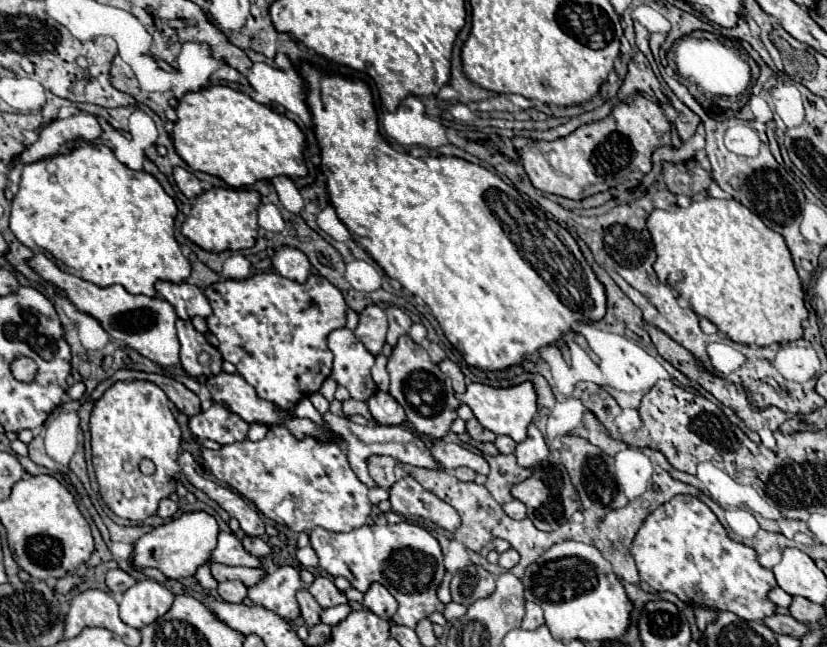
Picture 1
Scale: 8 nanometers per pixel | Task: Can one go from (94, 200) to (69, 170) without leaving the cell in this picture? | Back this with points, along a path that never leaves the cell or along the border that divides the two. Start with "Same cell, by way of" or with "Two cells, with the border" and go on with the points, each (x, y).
Same cell, by way of (84, 186)

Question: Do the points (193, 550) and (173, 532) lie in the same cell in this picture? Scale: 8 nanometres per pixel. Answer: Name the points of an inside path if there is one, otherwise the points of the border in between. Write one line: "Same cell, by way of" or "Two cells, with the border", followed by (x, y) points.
Same cell, by way of (181, 542)

